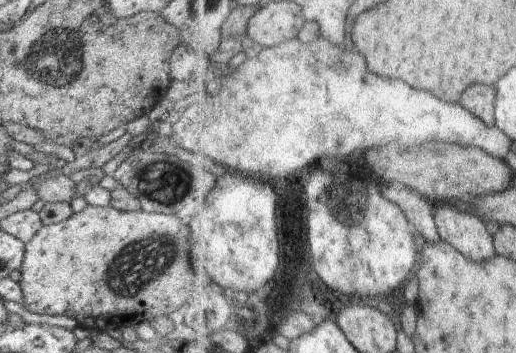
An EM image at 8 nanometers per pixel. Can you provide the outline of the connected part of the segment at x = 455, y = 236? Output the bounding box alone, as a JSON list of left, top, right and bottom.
[437,204,499,261]

